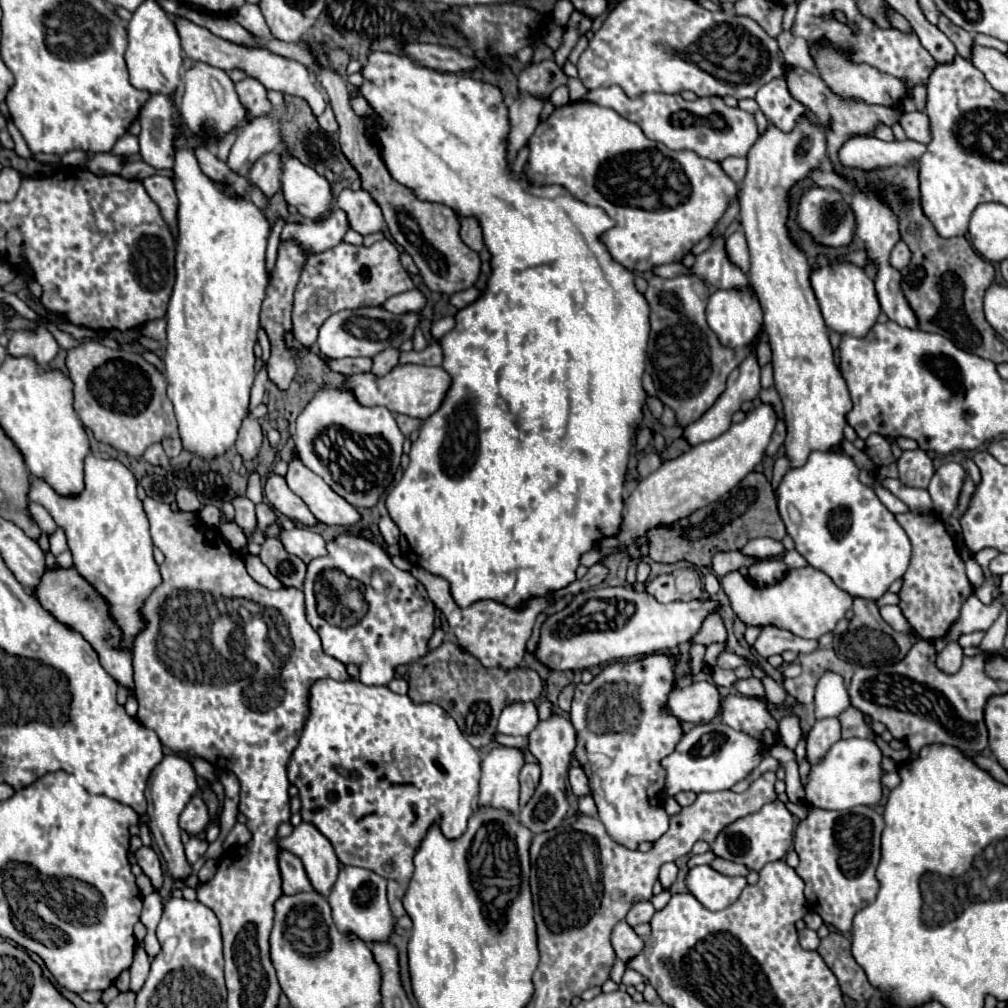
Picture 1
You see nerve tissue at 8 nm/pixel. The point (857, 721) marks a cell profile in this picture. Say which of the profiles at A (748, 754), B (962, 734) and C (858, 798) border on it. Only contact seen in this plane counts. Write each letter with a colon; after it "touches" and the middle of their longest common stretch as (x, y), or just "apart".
A: apart
B: touches (857, 709)
C: touches (856, 737)

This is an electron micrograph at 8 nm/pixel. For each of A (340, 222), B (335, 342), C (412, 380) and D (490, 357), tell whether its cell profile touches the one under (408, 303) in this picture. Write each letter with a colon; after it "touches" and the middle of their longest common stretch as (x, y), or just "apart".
A: apart
B: touches (396, 314)
C: apart
D: apart

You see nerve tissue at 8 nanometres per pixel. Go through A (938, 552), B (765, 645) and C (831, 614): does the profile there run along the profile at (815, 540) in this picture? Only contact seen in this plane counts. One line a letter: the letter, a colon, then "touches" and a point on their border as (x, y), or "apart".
A: touches (910, 543)
B: apart
C: touches (831, 580)

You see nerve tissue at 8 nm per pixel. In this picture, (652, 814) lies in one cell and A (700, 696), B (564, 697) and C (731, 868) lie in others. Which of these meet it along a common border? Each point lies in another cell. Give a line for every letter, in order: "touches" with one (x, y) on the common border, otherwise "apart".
A: touches (670, 708)
B: touches (572, 699)
C: apart

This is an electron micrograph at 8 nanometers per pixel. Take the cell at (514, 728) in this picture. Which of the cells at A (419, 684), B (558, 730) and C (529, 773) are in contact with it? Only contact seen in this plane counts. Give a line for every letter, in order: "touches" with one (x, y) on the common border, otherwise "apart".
A: touches (510, 704)
B: touches (534, 728)
C: apart

